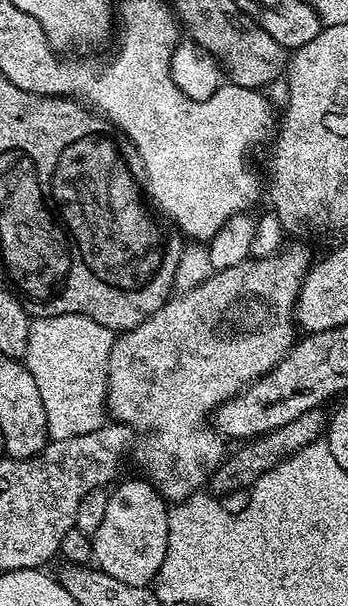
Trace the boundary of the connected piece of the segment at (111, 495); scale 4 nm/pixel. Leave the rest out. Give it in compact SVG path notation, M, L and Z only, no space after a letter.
M120 480L108 492L109 503L105 506L101 527L90 534L91 555L98 569L133 587L150 586L154 582L157 571L161 571L161 563L165 563L165 551L169 543L168 502L163 500L149 481L138 480Z

